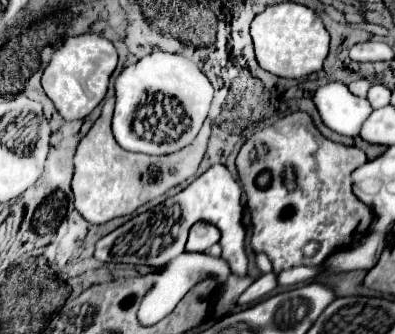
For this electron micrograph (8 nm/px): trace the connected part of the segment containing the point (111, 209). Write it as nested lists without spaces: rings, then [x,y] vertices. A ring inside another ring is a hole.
[[[107,97],[103,103],[101,117],[93,123],[89,133],[81,139],[75,153],[75,175],[73,175],[73,195],[75,209],[95,225],[107,223],[115,217],[131,215],[147,201],[161,197],[171,187],[189,181],[195,177],[197,167],[205,155],[205,143],[211,131],[211,121],[205,121],[199,137],[187,147],[171,157],[151,157],[145,153],[125,151],[117,145],[111,133],[111,117],[113,117],[115,97]],[[159,165],[159,167],[157,167]],[[157,173],[157,177],[153,177]]]

